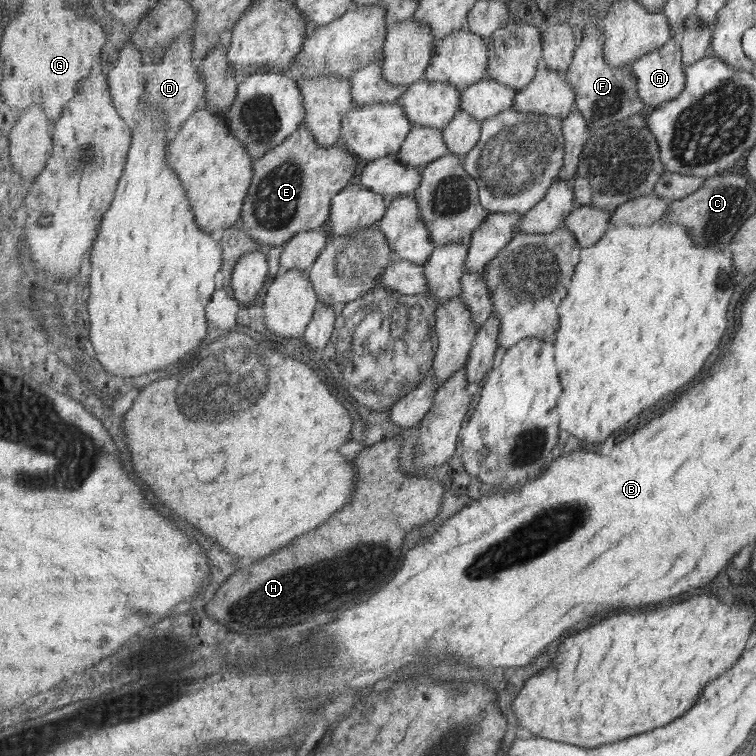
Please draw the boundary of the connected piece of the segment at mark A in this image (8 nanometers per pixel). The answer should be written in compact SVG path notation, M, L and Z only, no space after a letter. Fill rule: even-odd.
M675 40L667 41L661 48L646 54L632 63L635 78L637 78L637 92L643 98L646 111L650 112L659 107L663 102L675 100L687 86L687 67L683 62L681 44Z

